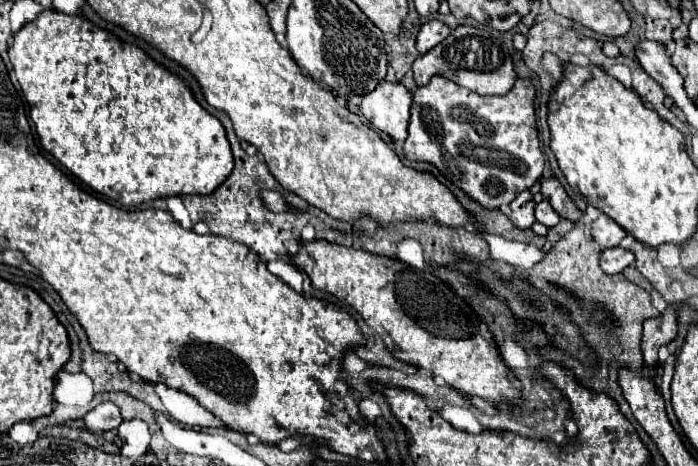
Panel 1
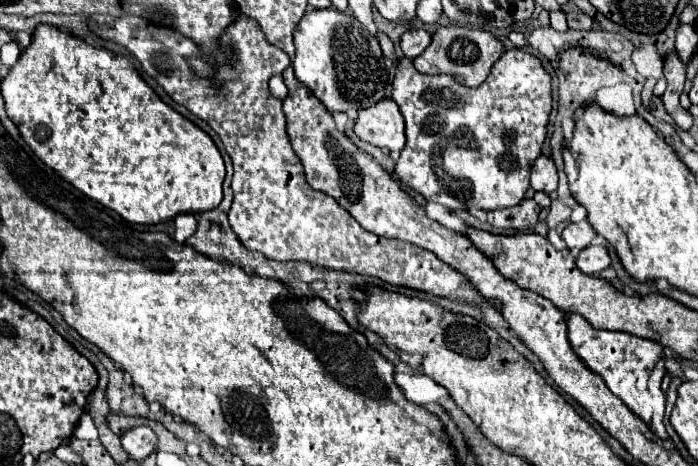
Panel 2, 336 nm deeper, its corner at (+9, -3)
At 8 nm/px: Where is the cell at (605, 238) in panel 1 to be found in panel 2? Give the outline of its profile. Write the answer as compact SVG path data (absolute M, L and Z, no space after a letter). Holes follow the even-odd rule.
M583 220L579 224L571 222L571 224L565 226L561 238L565 240L567 248L579 248L579 250L583 250L583 248L587 248L591 244L591 240L595 238L595 232L593 232L593 228L591 228L591 224L587 220Z

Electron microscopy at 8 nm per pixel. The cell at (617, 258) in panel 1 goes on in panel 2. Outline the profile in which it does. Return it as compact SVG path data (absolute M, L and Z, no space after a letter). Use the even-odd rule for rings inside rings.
M587 246L579 252L575 264L585 274L599 274L611 264L611 258L603 246Z

